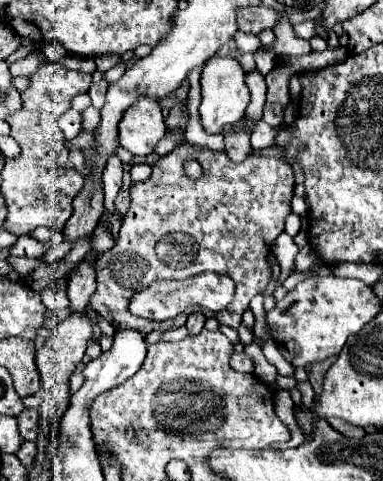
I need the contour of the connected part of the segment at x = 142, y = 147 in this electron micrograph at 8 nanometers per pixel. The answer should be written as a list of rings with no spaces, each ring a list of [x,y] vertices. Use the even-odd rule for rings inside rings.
[[[139,96],[119,122],[119,144],[133,156],[147,156],[165,136],[167,126],[157,100]]]

